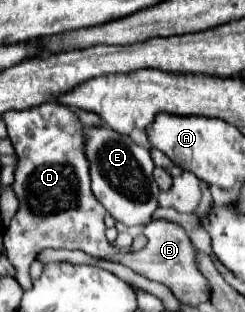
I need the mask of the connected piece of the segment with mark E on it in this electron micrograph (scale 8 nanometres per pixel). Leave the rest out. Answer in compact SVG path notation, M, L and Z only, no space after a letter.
M92 127L88 133L86 157L90 161L92 191L104 209L126 227L142 227L152 221L158 207L160 187L152 179L154 163L148 149L136 145L128 135L120 135L110 127Z

